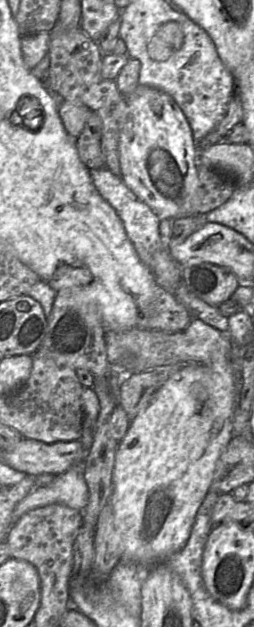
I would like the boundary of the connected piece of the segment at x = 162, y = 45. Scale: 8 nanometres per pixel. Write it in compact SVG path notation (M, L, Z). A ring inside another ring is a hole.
M177 21L162 24L147 44L147 52L155 61L165 61L177 52L184 40L181 25Z

